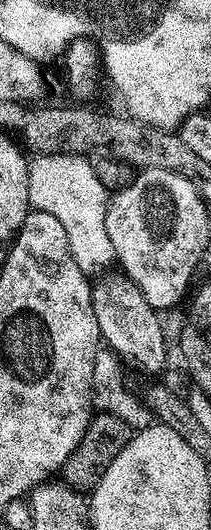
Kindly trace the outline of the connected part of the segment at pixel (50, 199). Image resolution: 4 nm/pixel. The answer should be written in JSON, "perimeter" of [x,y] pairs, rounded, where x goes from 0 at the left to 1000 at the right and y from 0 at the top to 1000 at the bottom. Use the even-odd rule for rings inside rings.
{"perimeter":[[[365,289],[280,292],[161,291],[137,300],[137,389],[161,398],[242,402],[318,432],[318,455],[336,470],[336,485],[355,485],[355,500],[393,508],[393,515],[455,523],[474,511],[540,502],[555,479],[526,462],[526,447],[507,447],[507,394],[526,368],[502,360],[488,342],[450,334],[450,319],[431,319],[417,298]]]}

